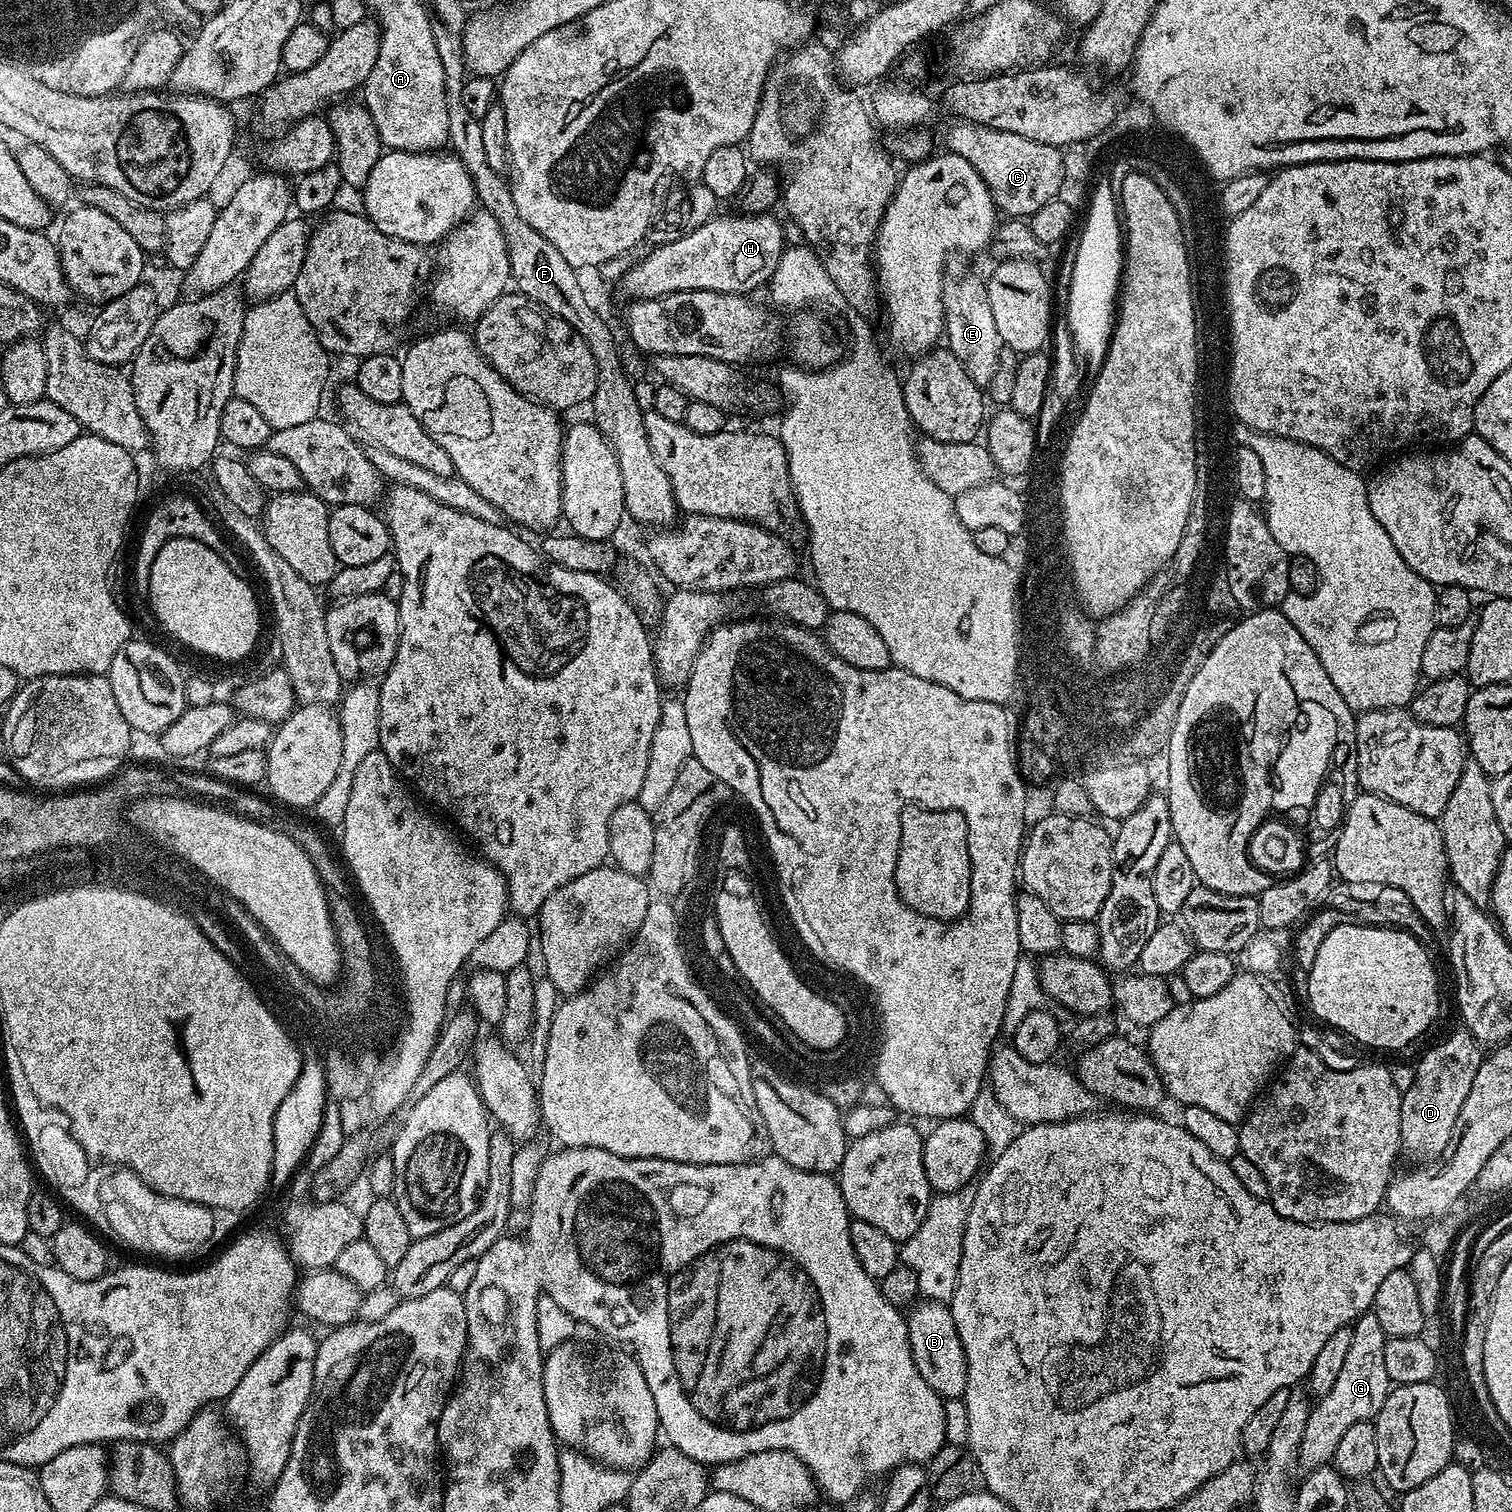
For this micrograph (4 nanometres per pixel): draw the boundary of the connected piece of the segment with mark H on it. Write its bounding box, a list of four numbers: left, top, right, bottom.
[622,214,786,300]

